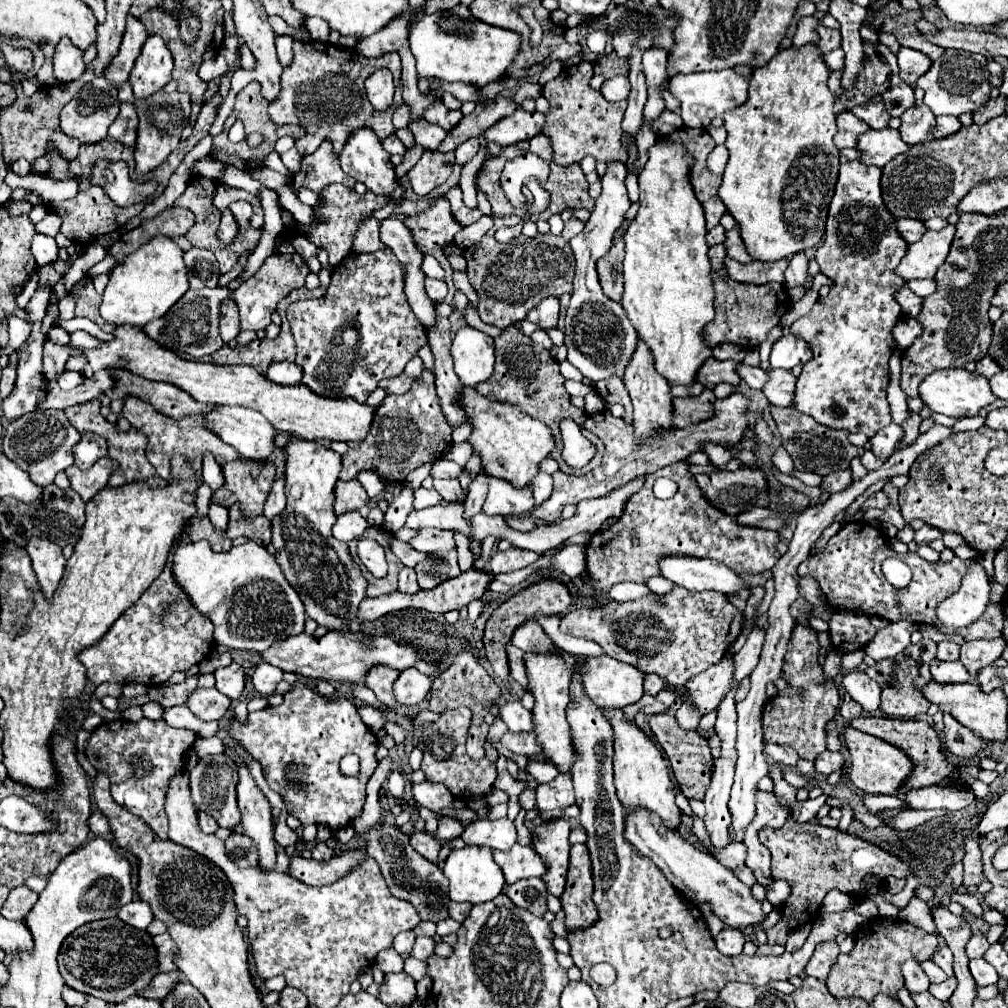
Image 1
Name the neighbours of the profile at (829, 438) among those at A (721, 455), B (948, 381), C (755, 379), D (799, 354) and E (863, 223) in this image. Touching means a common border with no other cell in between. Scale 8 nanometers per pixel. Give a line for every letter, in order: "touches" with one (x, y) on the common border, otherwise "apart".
A: apart
B: apart
C: apart
D: apart
E: touches (818, 421)

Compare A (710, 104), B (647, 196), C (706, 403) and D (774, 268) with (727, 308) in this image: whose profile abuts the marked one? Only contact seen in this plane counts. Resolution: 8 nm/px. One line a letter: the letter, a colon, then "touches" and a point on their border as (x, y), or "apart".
A: apart
B: touches (713, 299)
C: apart
D: touches (746, 282)

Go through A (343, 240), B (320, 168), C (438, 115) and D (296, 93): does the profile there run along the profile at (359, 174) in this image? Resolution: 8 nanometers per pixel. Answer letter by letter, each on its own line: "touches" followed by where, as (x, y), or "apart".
A: touches (379, 194)
B: touches (345, 171)
C: apart
D: touches (355, 131)

